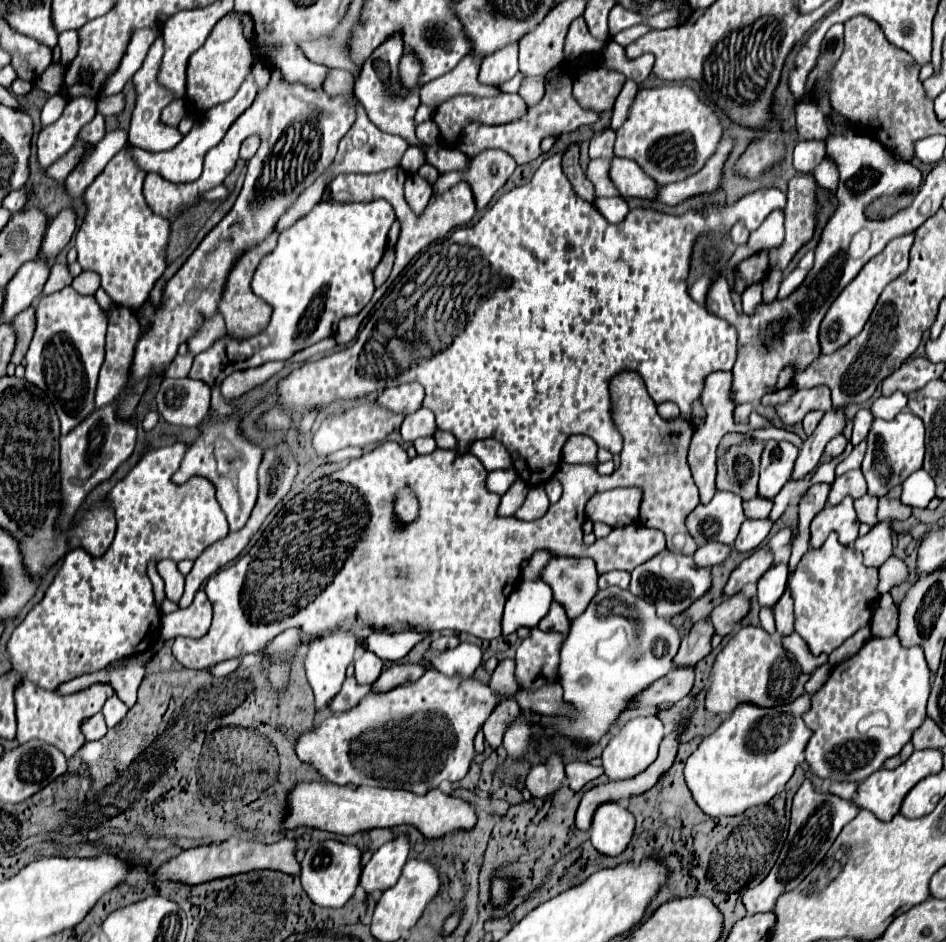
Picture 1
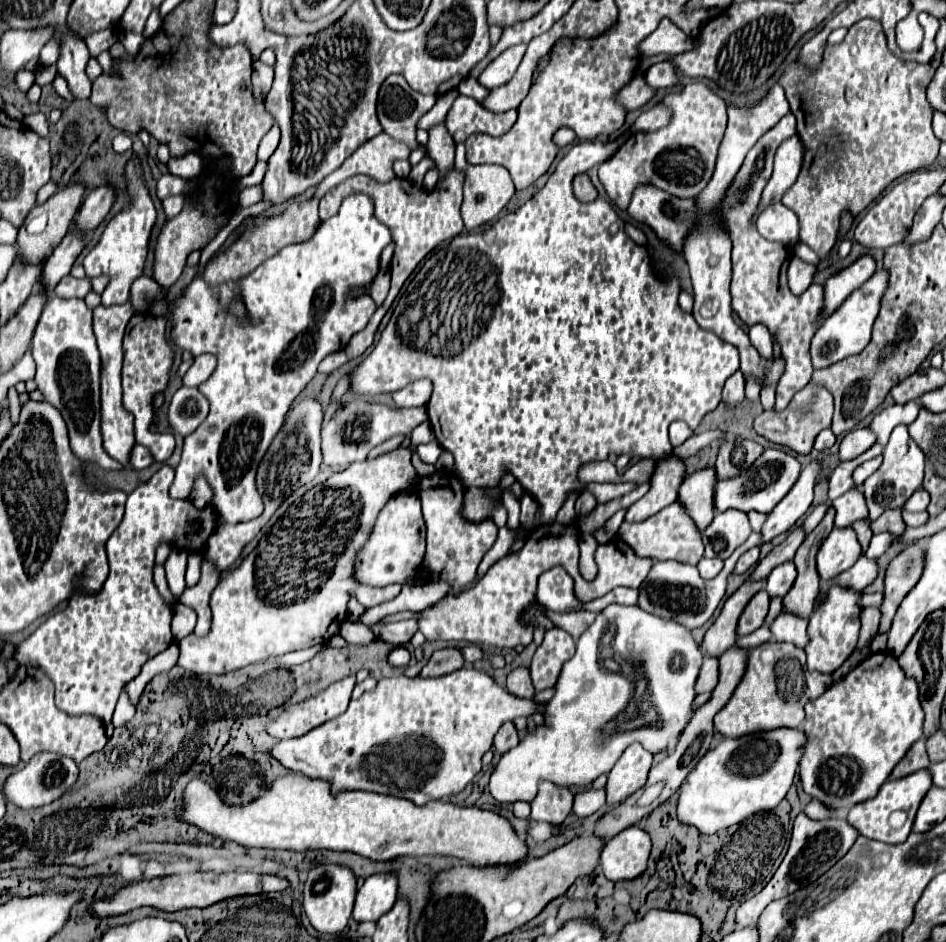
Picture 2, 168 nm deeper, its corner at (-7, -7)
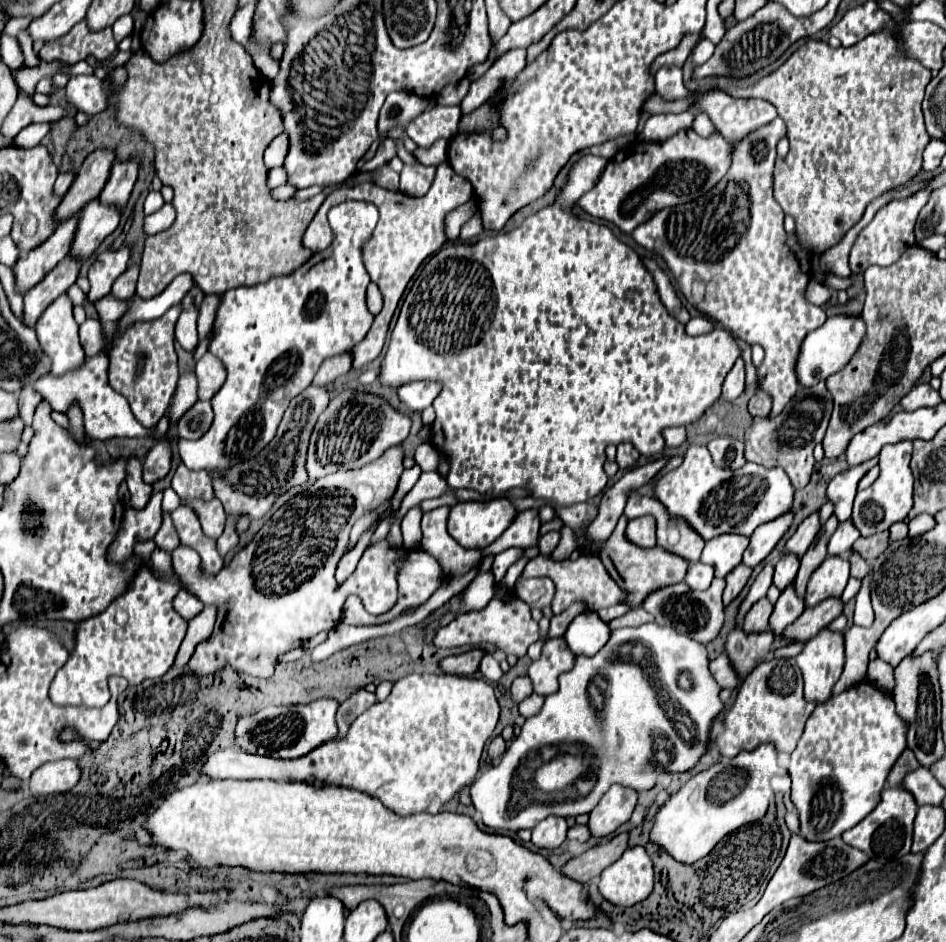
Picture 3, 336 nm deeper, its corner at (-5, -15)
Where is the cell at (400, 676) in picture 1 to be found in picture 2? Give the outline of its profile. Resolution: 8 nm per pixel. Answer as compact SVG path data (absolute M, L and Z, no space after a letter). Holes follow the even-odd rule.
M442 649L434 651L430 661L424 665L420 677L440 677L464 667L464 657L460 649Z

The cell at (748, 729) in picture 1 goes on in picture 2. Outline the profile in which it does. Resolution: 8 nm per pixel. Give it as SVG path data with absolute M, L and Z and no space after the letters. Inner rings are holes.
M776 729L756 735L746 735L740 739L722 739L722 743L716 749L710 749L702 761L696 765L696 769L688 775L686 783L680 787L678 805L676 805L676 817L686 827L696 827L702 835L714 835L720 829L728 829L734 823L742 823L760 812L774 809L788 793L794 775L798 771L800 761L800 747L804 743L802 731L792 729Z

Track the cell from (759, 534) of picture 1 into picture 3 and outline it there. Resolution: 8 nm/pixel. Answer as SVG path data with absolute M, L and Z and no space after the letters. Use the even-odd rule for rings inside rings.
M740 563L738 567L734 567L734 571L730 571L730 575L726 575L726 589L724 589L724 605L728 605L746 585L748 577L750 577L752 569L746 567L744 563Z

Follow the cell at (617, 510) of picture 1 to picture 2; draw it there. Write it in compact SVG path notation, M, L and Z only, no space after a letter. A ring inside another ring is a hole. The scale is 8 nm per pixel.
M670 455L662 459L650 479L650 485L652 485L650 491L632 507L628 507L626 521L632 521L632 523L644 521L656 515L658 511L662 511L664 507L668 507L670 503L674 503L678 495L678 487L682 483L682 475L684 475L684 465L680 457Z

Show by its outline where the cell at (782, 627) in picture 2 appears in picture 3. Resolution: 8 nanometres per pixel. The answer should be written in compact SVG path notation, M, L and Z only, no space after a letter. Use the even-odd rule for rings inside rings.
M786 587L774 605L774 611L770 615L770 625L768 625L768 631L774 631L776 641L784 639L786 627L794 623L802 615L802 611L804 611L804 601L796 597L794 587Z

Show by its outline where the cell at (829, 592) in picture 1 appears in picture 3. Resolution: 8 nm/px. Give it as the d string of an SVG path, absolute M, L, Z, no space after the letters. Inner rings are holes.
M824 627L814 639L808 639L802 653L796 657L796 665L804 677L804 697L808 701L824 703L842 675L844 661L846 653L842 631L830 631Z

